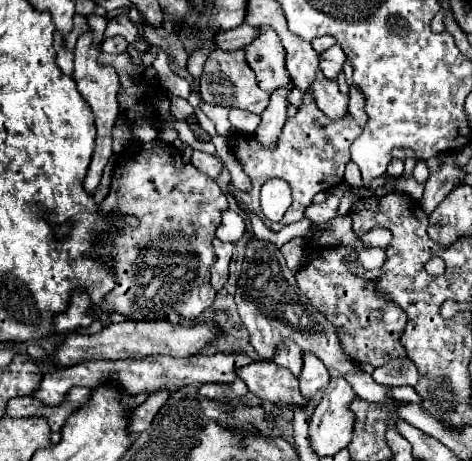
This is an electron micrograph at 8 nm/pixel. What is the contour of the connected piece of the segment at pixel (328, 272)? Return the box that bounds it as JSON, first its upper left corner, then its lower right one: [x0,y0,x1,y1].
[295,246,407,367]

